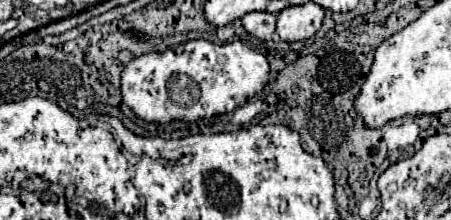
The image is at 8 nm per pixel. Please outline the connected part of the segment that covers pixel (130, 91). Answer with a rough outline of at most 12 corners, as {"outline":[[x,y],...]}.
{"outline":[[241,40],[133,58],[123,102],[147,122],[231,112],[269,80]]}

